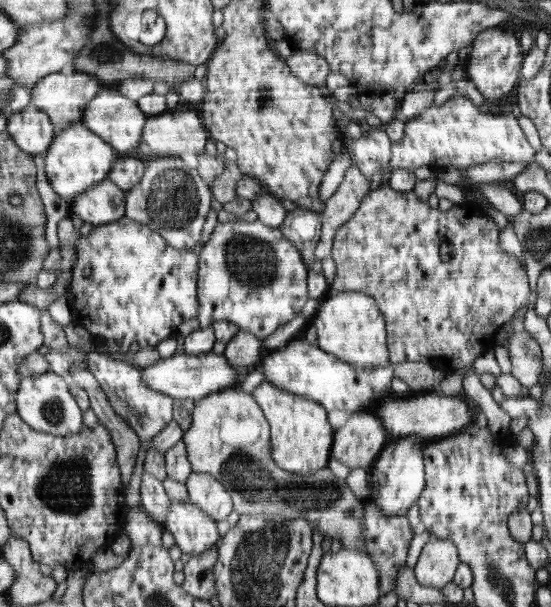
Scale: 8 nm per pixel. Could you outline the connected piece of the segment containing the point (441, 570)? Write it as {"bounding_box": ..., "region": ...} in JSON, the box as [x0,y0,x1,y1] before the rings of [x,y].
{"bounding_box":[414,536,460,590],"region":[[[432,536],[418,557],[414,573],[422,586],[443,590],[445,585],[453,582],[460,562],[451,541]]]}

